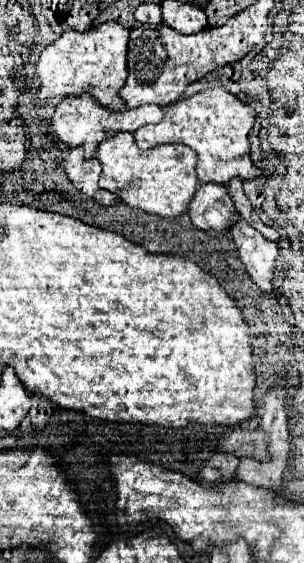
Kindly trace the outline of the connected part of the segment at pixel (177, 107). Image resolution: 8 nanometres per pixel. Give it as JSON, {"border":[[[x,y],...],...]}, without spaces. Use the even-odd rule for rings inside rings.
{"border":[[[223,86],[207,88],[203,92],[197,92],[189,98],[181,98],[169,106],[163,108],[165,118],[157,124],[147,124],[133,132],[133,138],[139,146],[139,150],[149,150],[159,144],[187,144],[193,148],[199,156],[197,164],[197,176],[201,182],[217,182],[227,184],[231,176],[239,178],[255,178],[261,174],[249,158],[249,130],[253,128],[255,110],[241,102],[235,94],[227,92]]]}

